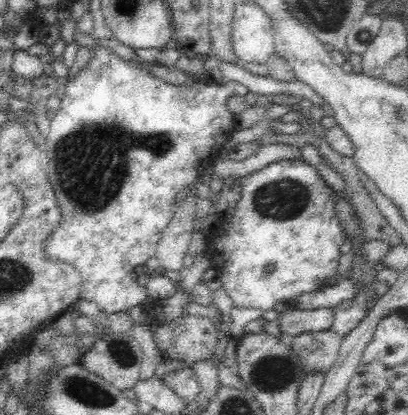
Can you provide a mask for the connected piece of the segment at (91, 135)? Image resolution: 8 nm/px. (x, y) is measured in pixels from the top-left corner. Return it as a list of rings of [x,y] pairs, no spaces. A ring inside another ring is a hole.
[[[101,46],[92,53],[92,57],[86,67],[82,68],[74,77],[68,79],[65,91],[62,97],[60,96],[60,108],[51,119],[49,132],[44,144],[44,150],[49,157],[47,178],[52,184],[59,203],[61,220],[52,235],[42,244],[47,255],[52,260],[56,258],[62,262],[68,262],[80,272],[81,297],[89,302],[94,301],[94,303],[97,303],[99,309],[106,314],[125,311],[129,307],[143,304],[144,299],[148,297],[146,286],[138,284],[132,271],[137,265],[144,265],[148,259],[156,257],[156,249],[158,249],[161,235],[171,222],[177,206],[176,196],[185,187],[196,183],[200,179],[203,169],[220,155],[224,143],[228,141],[228,137],[235,131],[238,117],[228,110],[227,102],[232,97],[235,97],[234,95],[245,95],[248,91],[249,89],[245,85],[237,81],[229,81],[221,85],[220,80],[203,79],[202,77],[196,77],[189,87],[175,86],[148,71],[142,60],[136,61],[136,63],[124,61],[108,50],[108,48]]]

